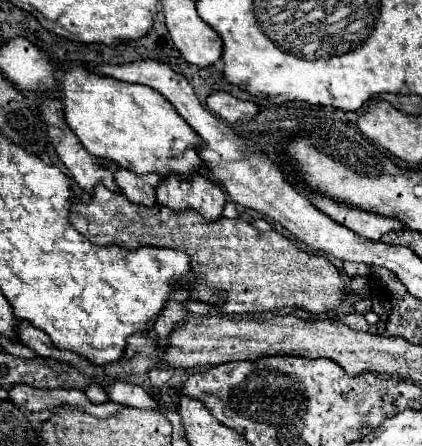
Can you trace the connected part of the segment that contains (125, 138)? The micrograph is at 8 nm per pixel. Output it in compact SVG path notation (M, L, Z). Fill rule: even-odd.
M83 67L63 71L63 89L67 123L83 147L95 157L109 159L121 169L139 175L191 175L203 169L203 159L199 157L199 147L203 141L191 125L175 113L173 105L163 101L163 95L155 93L155 89L119 83L111 77L99 77Z

